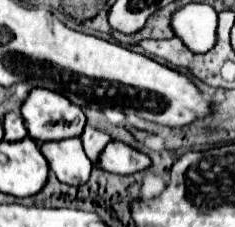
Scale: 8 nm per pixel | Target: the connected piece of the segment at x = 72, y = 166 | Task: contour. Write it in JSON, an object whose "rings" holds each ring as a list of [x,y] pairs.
{"rings":[[[65,138],[53,144],[41,144],[41,152],[59,182],[79,186],[89,180],[93,164],[89,164],[89,158],[85,156],[81,138]]]}

